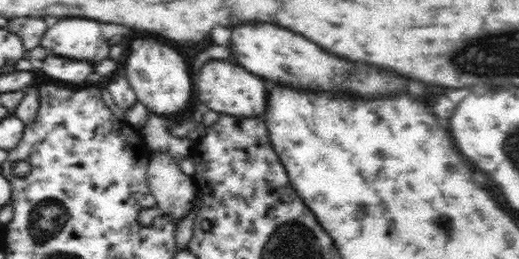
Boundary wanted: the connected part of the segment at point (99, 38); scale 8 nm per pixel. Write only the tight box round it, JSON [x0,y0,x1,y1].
[42,19,110,64]

